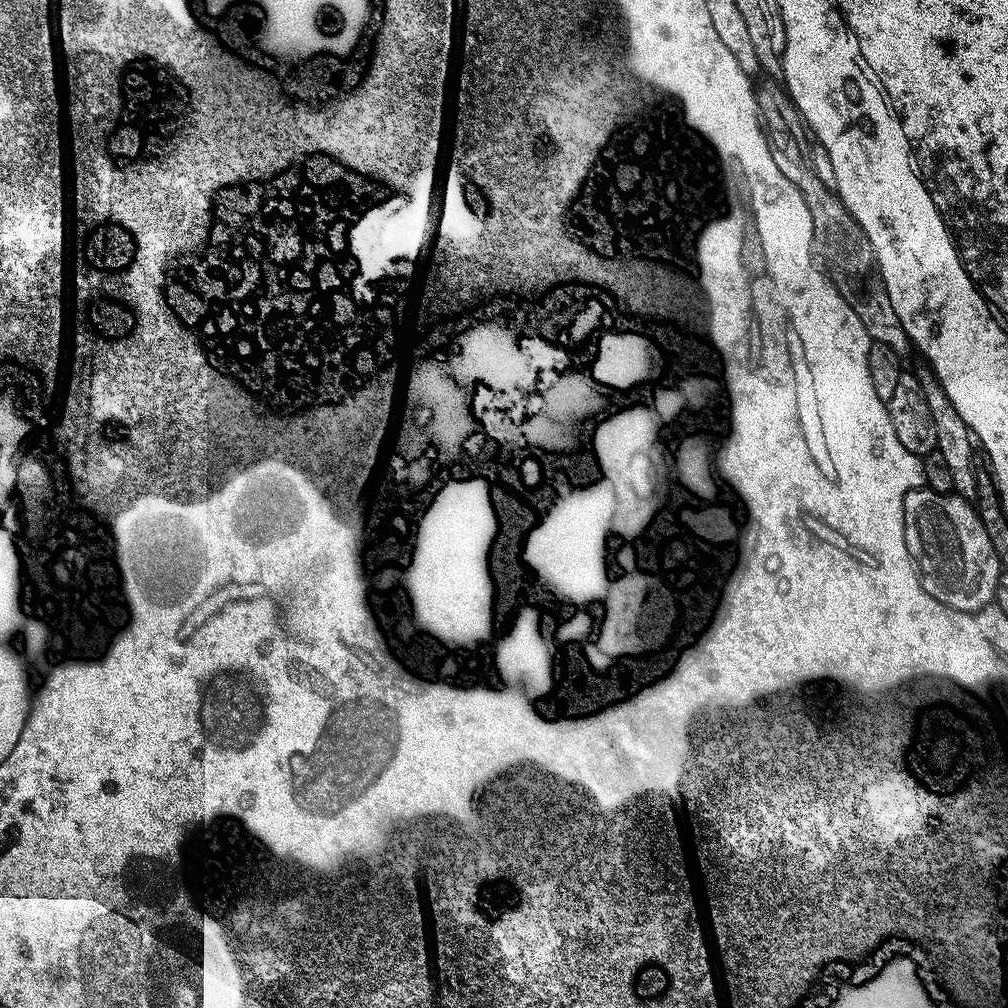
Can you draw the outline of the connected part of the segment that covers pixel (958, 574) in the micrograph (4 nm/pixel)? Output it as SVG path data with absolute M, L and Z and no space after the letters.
M927 486L907 492L904 496L904 537L922 590L926 590L930 598L959 612L977 612L993 603L1002 565L994 546L990 546L986 526L982 526L980 515L965 497L952 492L935 492Z

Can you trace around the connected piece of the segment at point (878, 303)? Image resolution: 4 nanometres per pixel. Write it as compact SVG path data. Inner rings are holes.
M779 83L776 84L764 84L761 88L759 85L755 89L756 106L773 151L772 157L774 162L778 162L778 170L782 170L782 174L786 174L790 182L802 186L804 200L808 204L812 219L812 247L815 255L828 279L838 290L838 294L842 294L842 298L846 298L854 314L862 318L862 326L866 326L870 339L876 344L885 344L901 358L907 357L907 352L910 352L908 335L902 322L898 322L898 314L894 314L890 294L886 294L880 269L876 267L876 257L866 254L865 245L860 243L864 240L862 226L848 213L848 208L840 201L840 197L833 194L829 185L827 188L820 181L819 174L812 169L812 156L808 153L810 136L806 131L806 125L796 108L796 103Z

